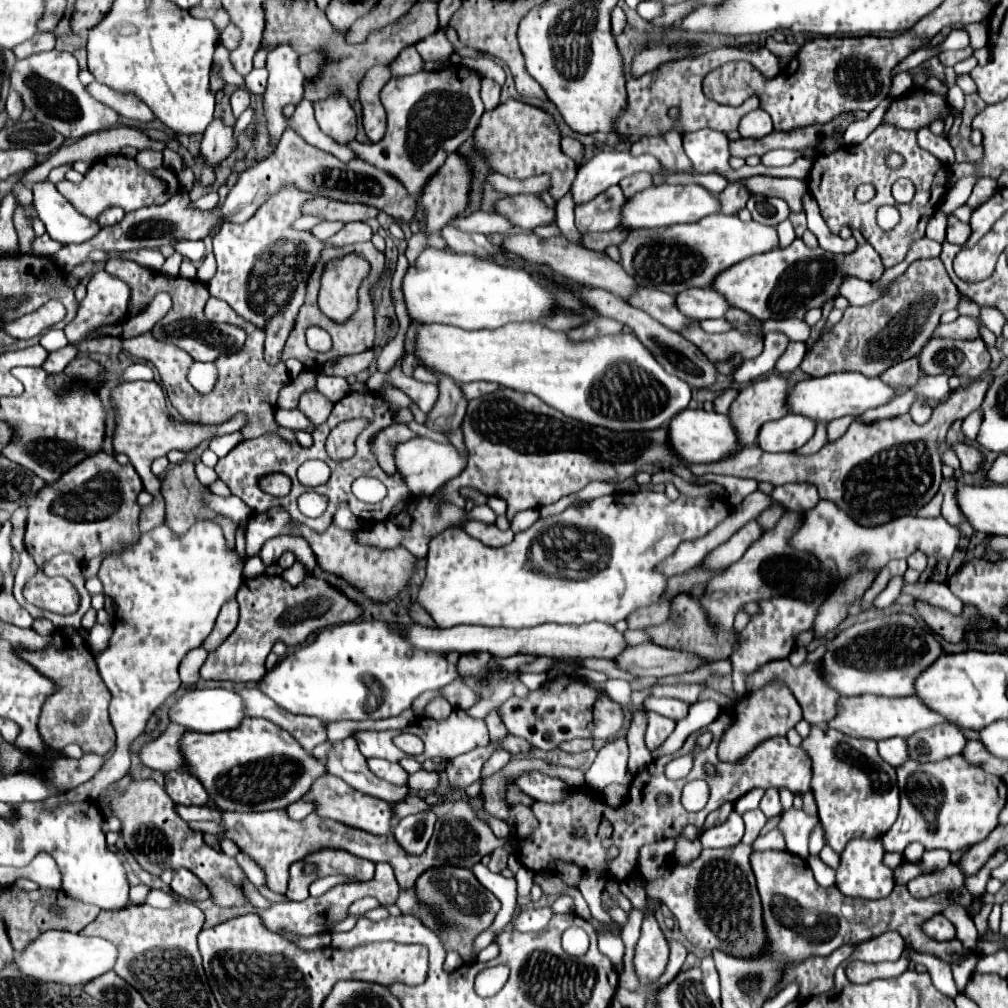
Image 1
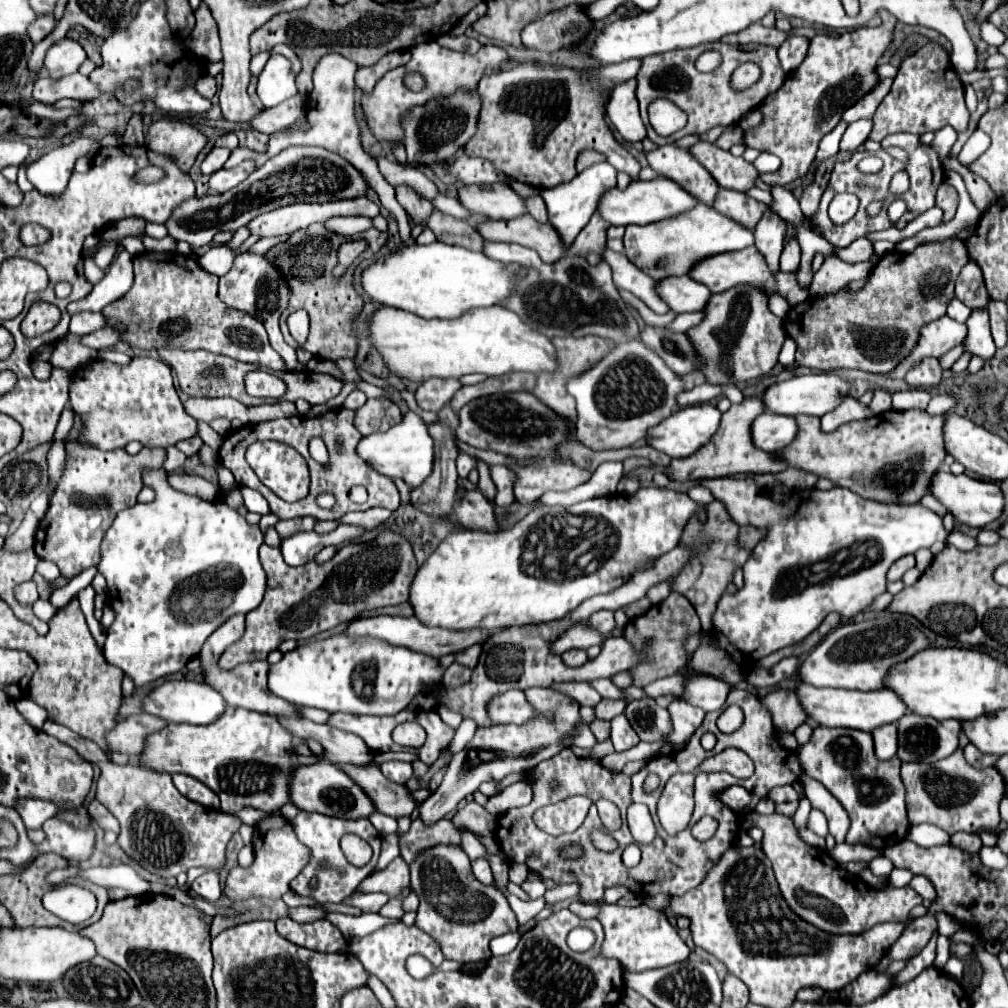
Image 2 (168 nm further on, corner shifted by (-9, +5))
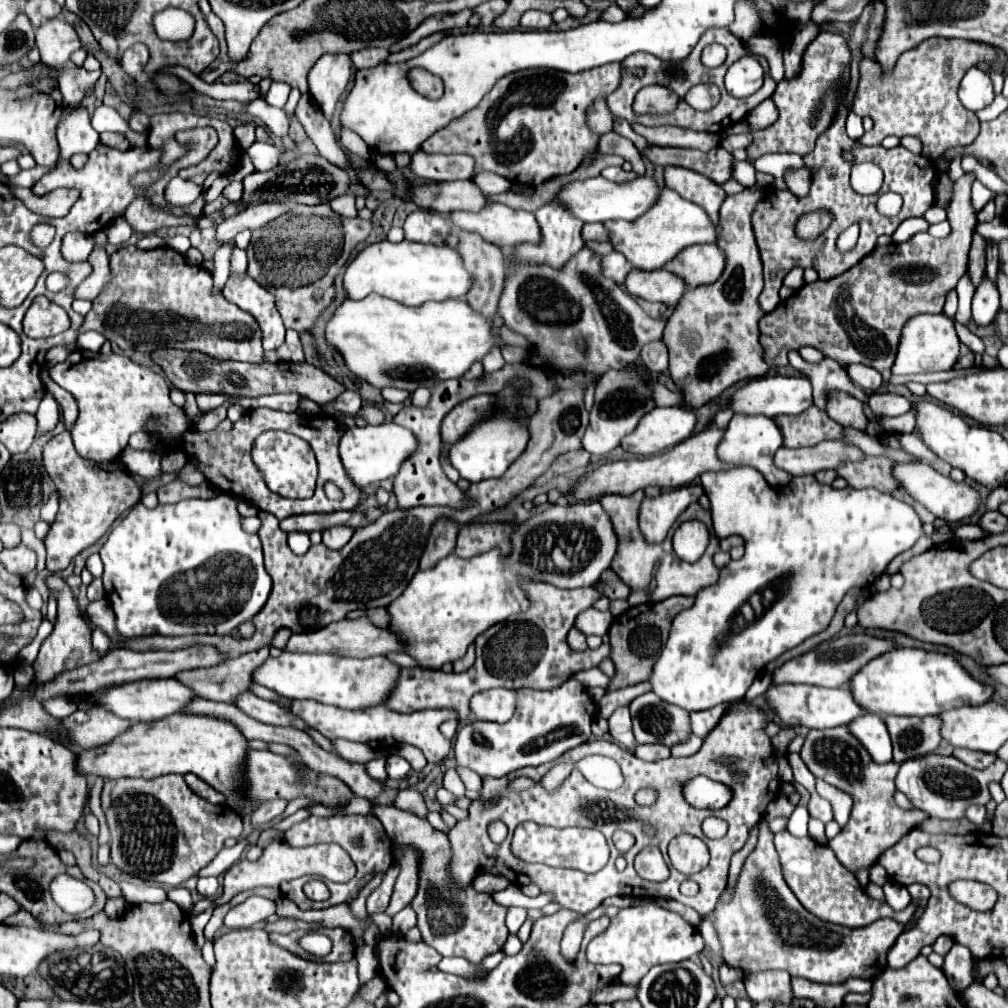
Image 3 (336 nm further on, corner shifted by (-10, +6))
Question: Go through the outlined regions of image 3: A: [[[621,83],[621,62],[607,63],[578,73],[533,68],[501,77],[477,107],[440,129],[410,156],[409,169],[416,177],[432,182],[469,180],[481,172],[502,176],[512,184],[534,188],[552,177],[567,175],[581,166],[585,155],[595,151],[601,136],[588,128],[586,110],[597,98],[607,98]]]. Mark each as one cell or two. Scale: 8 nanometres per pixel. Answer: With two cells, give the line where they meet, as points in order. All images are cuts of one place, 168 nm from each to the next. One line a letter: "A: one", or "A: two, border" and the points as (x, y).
A: two, border (421, 147), (427, 152), (468, 154), (474, 163), (473, 175)

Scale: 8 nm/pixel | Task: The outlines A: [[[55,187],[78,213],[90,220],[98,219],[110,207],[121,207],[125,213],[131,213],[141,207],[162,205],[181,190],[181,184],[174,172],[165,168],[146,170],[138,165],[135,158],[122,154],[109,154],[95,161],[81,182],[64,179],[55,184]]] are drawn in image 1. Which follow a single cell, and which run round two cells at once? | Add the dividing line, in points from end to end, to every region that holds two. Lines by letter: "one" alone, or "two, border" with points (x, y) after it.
A: one

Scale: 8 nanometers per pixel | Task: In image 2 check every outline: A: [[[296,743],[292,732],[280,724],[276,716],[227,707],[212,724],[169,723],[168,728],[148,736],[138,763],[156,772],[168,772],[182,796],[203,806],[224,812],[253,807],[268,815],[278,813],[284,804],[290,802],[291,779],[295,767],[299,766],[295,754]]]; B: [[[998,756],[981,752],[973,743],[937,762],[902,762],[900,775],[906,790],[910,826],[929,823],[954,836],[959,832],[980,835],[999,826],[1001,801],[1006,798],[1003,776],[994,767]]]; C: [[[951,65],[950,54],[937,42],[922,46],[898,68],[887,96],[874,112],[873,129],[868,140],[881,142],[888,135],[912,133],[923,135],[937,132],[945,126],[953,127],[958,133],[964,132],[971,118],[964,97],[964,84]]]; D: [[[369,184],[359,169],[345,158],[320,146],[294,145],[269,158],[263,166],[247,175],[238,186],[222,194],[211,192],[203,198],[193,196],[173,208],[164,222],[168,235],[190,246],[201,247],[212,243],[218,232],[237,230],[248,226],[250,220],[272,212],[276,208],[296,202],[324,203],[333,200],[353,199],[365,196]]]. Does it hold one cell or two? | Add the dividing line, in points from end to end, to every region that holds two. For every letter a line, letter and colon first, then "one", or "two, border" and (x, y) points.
A: two, border (171, 774), (180, 772), (202, 781), (216, 795), (219, 800), (220, 809)
B: two, border (963, 750), (964, 759), (974, 767), (993, 767)
C: one
D: one

